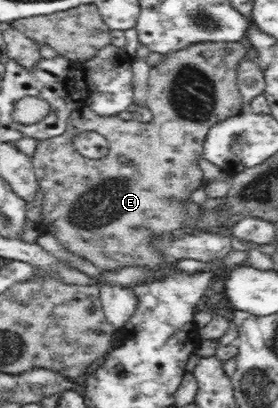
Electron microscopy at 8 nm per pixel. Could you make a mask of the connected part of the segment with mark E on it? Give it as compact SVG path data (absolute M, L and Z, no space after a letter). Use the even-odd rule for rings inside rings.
M201 42L193 44L185 49L172 52L171 54L165 54L163 60L156 66L151 67L148 78L148 95L146 107L151 110L153 119L149 119L149 123L140 123L137 119L120 119L115 116L99 116L96 115L93 110L81 105L80 108L75 109L71 113L69 119L66 122L66 130L62 135L43 139L40 141L39 147L35 149L33 153L32 164L34 165L34 172L38 179L39 187L45 189L45 185L53 185L49 191L44 191L44 201L47 201L47 205L44 205L44 209L49 207L49 215L53 221L43 221L37 226L39 233L52 233L57 237L64 245L67 251L72 251L75 255L80 255L85 261L90 261L95 267L103 270L119 269L119 267L127 267L127 265L141 265L148 267L148 269L155 269L166 264L165 257L155 250L155 246L149 244L149 239L153 237L159 237L159 235L169 235L169 233L176 233L183 227L183 223L188 219L188 211L186 207L182 206L181 199L190 199L191 193L198 187L205 186L205 179L201 168L195 165L194 161L197 161L202 156L202 144L205 143L206 135L211 127L225 121L225 119L231 119L235 115L239 115L244 107L243 99L237 86L237 69L236 65L245 59L249 59L252 54L249 51L249 47L243 42ZM83 131L96 131L100 135L105 137L108 142L108 155L101 159L88 159L80 155L73 146L73 137L83 133Z

